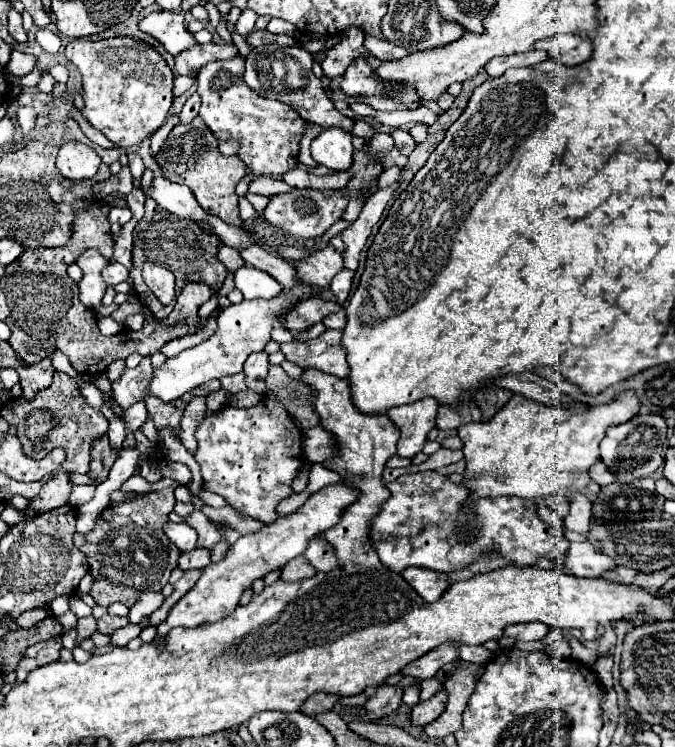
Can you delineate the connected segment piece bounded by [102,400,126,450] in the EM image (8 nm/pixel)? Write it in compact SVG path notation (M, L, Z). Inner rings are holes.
M104 400L104 406L102 406L102 414L104 414L104 416L108 418L108 422L110 422L110 430L106 432L106 436L108 436L108 440L110 440L110 448L122 450L122 444L124 444L124 438L126 438L122 418L118 418L118 416L112 412L112 408L110 408L110 404L108 404L106 400Z

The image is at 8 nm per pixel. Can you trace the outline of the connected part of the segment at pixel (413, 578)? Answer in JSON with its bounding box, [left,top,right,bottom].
[400,568,450,602]

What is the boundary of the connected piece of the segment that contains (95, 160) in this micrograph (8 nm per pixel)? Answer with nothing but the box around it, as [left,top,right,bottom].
[56,142,100,180]

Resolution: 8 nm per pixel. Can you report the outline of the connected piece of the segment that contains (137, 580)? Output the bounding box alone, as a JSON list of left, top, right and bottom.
[74,488,180,608]

